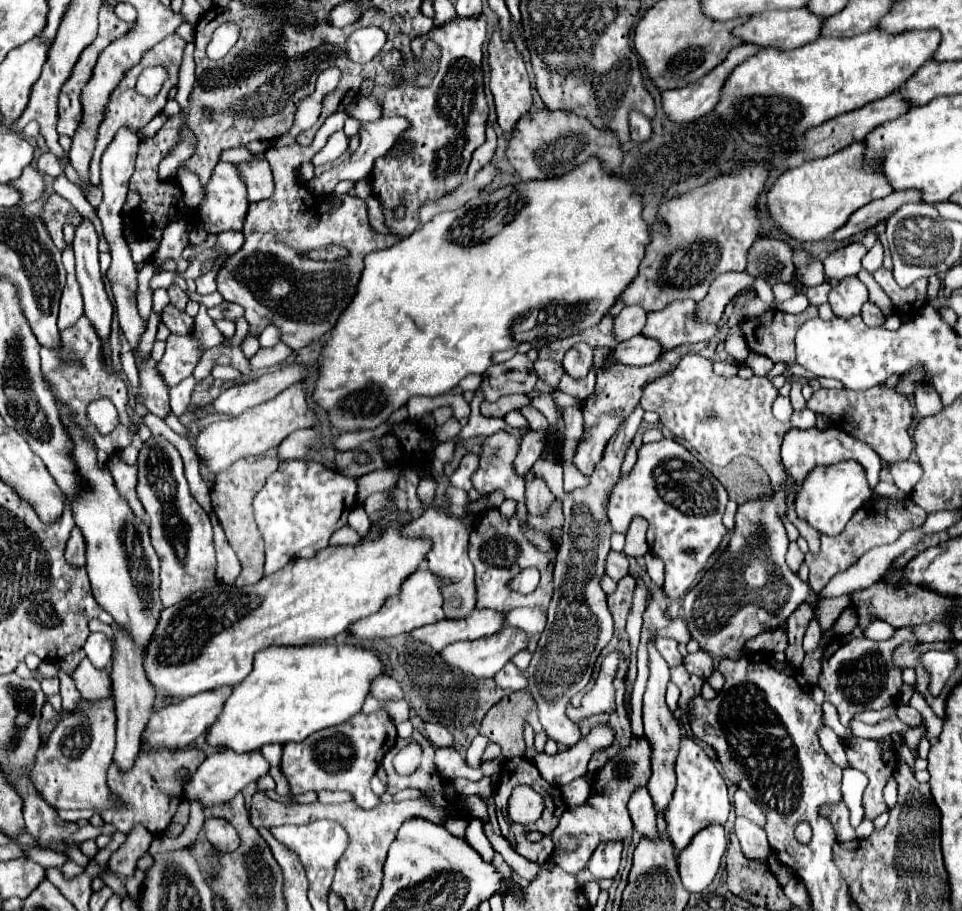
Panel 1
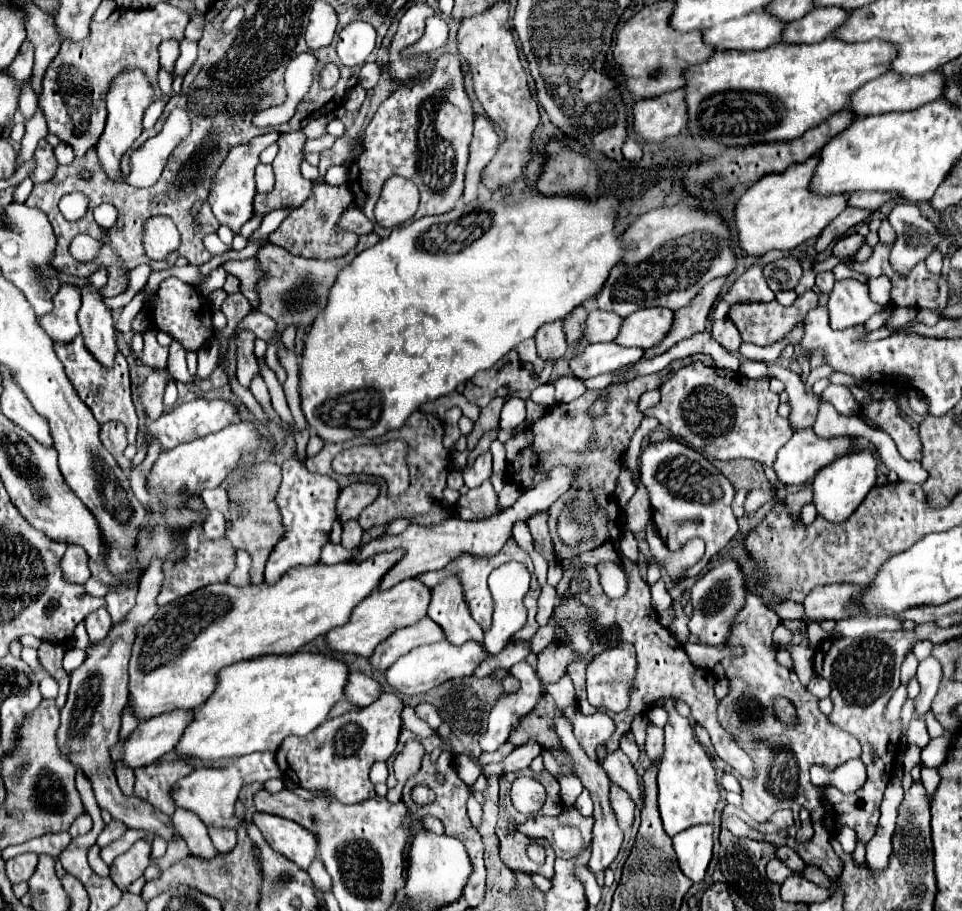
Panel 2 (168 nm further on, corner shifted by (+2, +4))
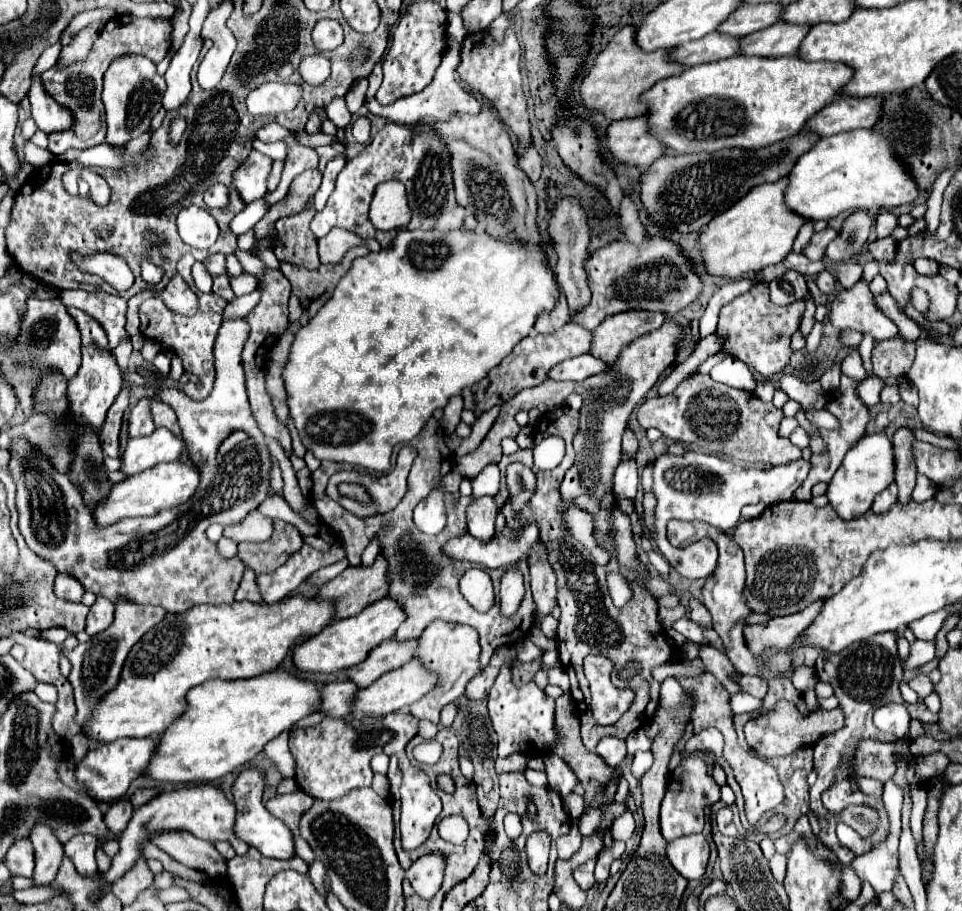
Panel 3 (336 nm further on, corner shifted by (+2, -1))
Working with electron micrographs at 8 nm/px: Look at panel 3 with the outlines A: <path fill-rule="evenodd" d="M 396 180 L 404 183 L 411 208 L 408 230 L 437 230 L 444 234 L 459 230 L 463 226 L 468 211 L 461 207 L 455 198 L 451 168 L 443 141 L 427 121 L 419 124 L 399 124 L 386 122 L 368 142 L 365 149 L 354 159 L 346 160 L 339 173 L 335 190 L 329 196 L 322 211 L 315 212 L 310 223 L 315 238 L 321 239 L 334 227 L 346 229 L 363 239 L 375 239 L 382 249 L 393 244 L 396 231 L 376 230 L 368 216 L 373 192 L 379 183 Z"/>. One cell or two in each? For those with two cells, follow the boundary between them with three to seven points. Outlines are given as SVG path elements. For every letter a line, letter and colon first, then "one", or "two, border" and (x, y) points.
A: one

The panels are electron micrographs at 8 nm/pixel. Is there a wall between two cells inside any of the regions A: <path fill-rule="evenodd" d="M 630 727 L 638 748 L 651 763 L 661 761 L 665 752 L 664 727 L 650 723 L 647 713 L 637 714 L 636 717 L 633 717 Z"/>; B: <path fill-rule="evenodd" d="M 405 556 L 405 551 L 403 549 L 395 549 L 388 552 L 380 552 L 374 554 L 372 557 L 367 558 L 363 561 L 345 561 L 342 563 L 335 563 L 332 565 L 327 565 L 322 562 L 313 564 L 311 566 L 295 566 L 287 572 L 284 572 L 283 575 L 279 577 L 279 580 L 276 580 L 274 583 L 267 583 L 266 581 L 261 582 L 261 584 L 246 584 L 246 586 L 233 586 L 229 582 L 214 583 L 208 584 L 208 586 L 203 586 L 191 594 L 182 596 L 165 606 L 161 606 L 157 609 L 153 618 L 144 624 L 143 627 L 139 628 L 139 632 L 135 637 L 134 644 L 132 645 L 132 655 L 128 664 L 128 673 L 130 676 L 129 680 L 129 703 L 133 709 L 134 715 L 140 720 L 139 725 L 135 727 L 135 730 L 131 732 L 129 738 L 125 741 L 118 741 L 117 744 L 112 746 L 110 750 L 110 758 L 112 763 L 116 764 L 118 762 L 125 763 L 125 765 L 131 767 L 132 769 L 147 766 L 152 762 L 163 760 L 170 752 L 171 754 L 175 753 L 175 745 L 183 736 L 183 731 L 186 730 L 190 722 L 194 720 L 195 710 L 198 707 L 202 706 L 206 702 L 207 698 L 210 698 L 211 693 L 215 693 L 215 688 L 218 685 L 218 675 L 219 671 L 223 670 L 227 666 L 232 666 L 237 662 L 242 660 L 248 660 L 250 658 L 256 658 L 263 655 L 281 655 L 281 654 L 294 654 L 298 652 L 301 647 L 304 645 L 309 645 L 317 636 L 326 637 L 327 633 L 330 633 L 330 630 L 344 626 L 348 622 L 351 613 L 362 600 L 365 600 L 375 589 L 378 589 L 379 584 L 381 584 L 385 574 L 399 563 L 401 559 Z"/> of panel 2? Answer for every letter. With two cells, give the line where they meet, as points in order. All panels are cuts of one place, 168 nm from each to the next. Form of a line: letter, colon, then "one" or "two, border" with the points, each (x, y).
A: two, border (649, 722), (645, 728), (642, 752)
B: two, border (194, 710), (186, 708), (170, 709), (140, 721)

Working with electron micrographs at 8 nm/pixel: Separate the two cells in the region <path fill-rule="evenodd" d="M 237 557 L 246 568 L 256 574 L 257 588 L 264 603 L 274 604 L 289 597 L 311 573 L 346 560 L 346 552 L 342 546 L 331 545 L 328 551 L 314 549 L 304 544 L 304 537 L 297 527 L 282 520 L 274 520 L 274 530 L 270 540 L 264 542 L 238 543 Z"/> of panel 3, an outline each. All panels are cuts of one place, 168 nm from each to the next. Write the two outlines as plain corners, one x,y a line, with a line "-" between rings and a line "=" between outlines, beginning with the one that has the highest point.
274,520
270,540
238,543
237,557
255,574
266,574
284,565
287,559
301,549
304,537
297,527
282,520
=
303,544
299,551
275,571
256,574
257,588
263,602
274,604
288,598
311,573
341,560
346,560
346,552
342,546
331,545
326,552

